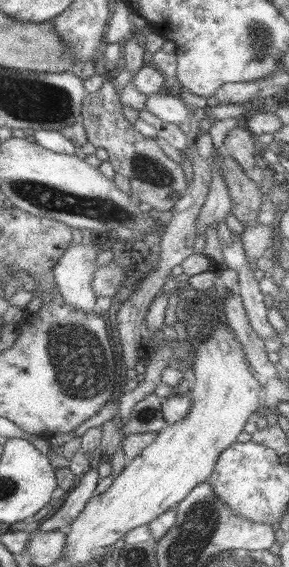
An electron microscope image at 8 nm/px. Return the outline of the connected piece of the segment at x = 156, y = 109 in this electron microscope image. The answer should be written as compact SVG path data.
M159 92L147 96L144 109L167 124L189 124L194 120L200 122L205 118L206 113L203 108L194 108L190 112L185 106L181 98L168 92Z

